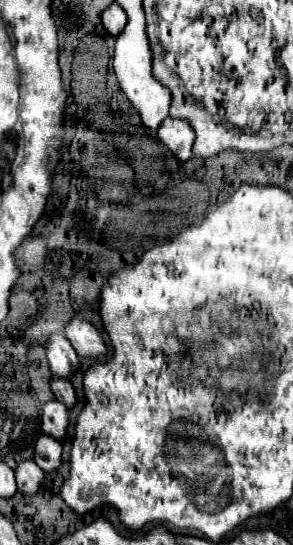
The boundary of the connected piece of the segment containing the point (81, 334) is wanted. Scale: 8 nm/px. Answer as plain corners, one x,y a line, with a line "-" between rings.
73,318
65,328
65,336
81,358
101,358
107,354
103,332
95,328
91,322

